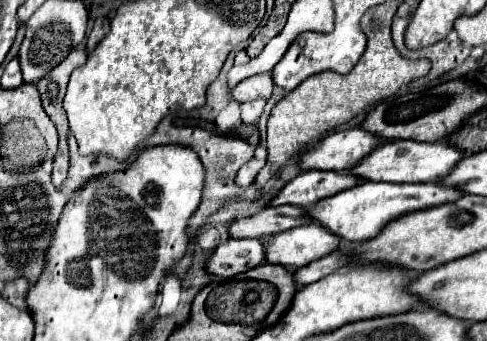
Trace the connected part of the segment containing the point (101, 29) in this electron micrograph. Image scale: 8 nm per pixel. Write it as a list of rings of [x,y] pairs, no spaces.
[[[102,16],[102,18],[94,20],[94,28],[92,28],[92,32],[88,36],[88,42],[86,42],[86,50],[88,52],[92,52],[98,46],[98,42],[108,34],[108,28],[110,28],[110,20],[108,18]]]

